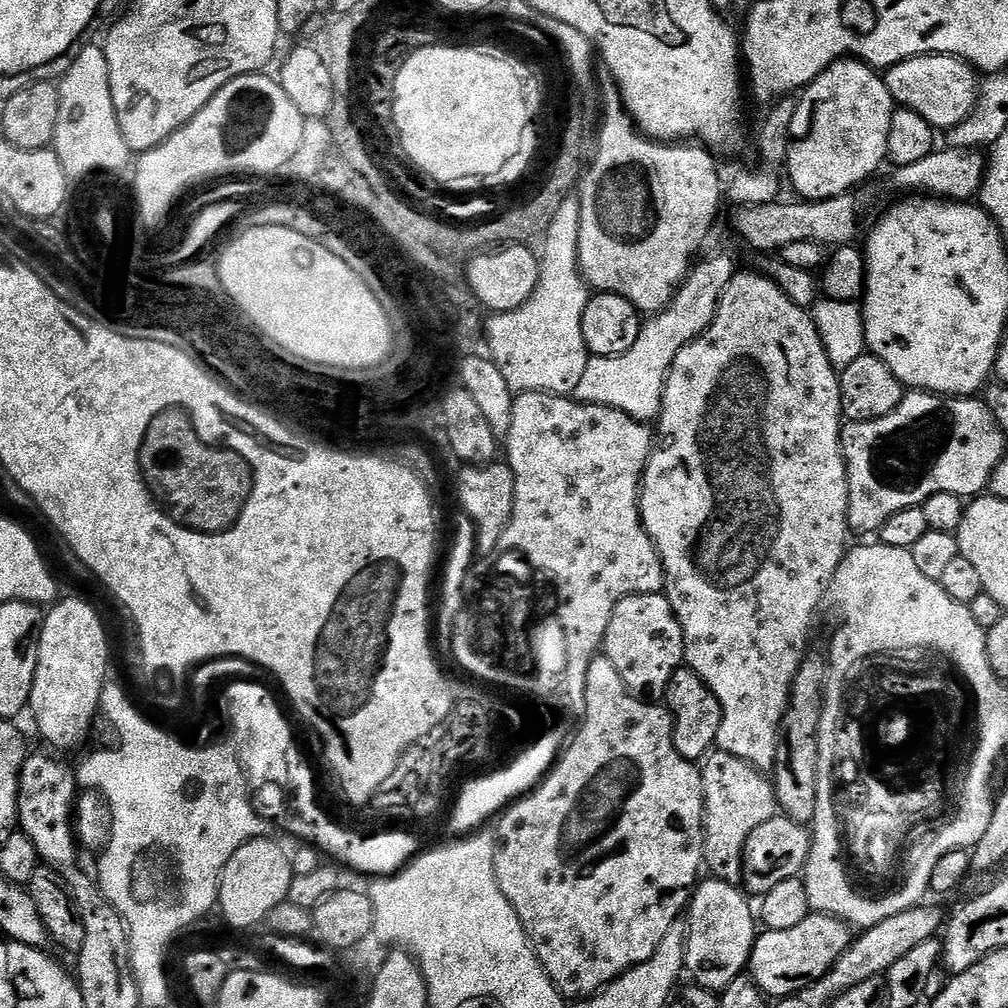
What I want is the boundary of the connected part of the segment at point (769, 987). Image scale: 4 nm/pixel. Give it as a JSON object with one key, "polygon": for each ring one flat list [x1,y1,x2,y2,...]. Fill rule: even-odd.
{"polygon":[[810,914,798,926,791,930,761,931,756,937,756,945,748,957,747,971,752,981,764,991,765,997,783,998,802,988,808,987,815,980,821,980,827,972,842,958,854,939,854,932,836,916]]}

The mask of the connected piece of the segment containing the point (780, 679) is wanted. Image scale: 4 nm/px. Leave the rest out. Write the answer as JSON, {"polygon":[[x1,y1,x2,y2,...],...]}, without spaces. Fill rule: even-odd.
{"polygon":[[737,271,726,286,726,290,720,295,720,305,708,329,697,340,692,340,685,348,678,350,678,358,674,358,672,368,668,372,668,377,664,383,662,406,660,407,660,415,658,417,660,432,662,435,668,436,668,441,665,444,657,443,653,447,652,453,648,456,648,464,644,468,644,476,640,479,639,501,640,522,643,524,648,537,654,542,656,553,660,555,660,561,664,567,663,595,668,597,670,606,682,626,682,634,684,635,684,664,692,668,694,674,698,674,698,678,702,678,702,682,706,682,706,686,712,691,714,698,718,698,718,702,722,706,722,726,718,726,718,738,716,739,715,747,725,751,726,754,732,754,738,759,745,760,746,763,759,770,770,770,776,764,776,747,778,746,780,723,784,717,784,711,788,708,788,695,792,689,794,674,798,674,800,663,804,661,805,655,809,651,808,631,812,628,812,619,816,616,816,607,819,604,821,607,822,601,825,599,828,583,834,578,838,566,843,562,846,553,849,551,850,543,848,544,848,536,850,537,850,529,848,526,848,464,844,460,844,448,840,445,842,413,840,410,840,378,838,369,830,362,830,358,822,346,822,338,818,334,816,324,812,320,811,315,794,302,790,302,790,298,786,298,786,294,782,294,780,287,770,277,766,274,761,274,759,271,757,272]]}

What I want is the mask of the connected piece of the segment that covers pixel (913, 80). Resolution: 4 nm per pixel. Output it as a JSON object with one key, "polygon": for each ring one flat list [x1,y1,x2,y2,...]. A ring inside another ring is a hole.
{"polygon":[[931,52,928,56,911,56,883,73,893,101,901,108,922,114,934,130,949,130,963,122,976,109,981,81,975,68,956,56]]}

